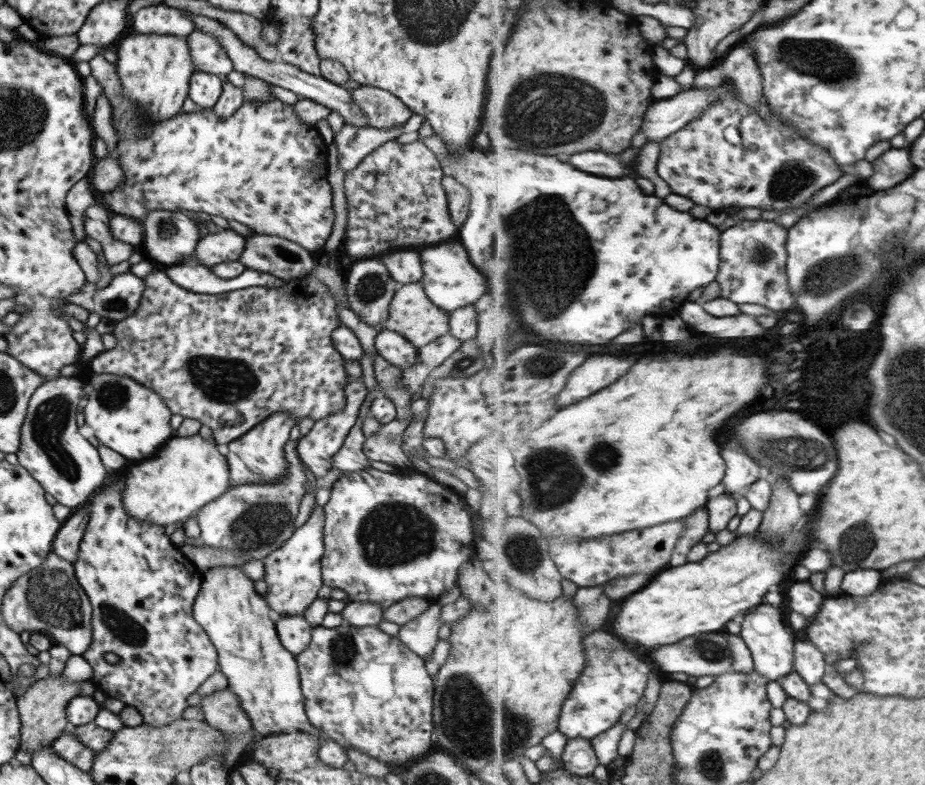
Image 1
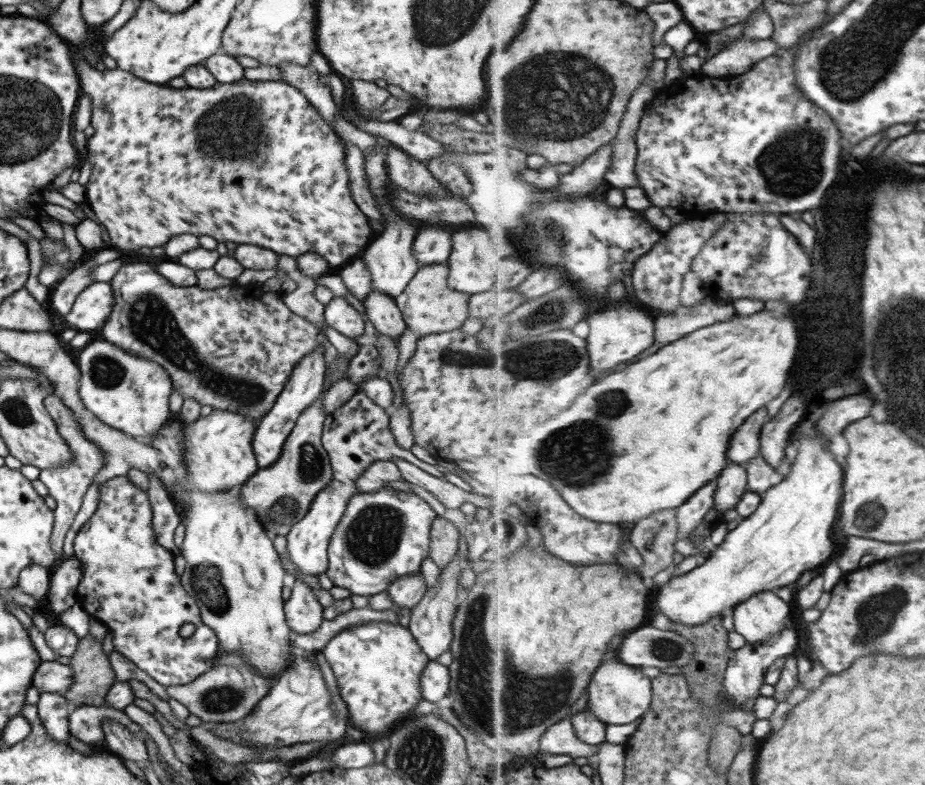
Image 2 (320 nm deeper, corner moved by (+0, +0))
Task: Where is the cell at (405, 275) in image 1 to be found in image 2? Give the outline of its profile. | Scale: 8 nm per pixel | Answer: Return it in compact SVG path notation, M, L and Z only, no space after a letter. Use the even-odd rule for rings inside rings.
M421 225L411 245L418 266L441 264L448 260L454 229L443 225Z

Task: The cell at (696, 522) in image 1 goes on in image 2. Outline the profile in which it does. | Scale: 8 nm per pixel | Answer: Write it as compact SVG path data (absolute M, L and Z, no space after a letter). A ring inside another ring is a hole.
M717 480L709 482L704 489L697 490L684 506L677 509L677 518L680 524L678 538L689 538L696 528L705 522L707 512L715 507Z

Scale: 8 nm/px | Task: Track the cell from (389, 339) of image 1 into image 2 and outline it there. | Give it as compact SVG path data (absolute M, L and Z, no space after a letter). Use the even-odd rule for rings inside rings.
M371 290L362 300L362 305L366 320L371 322L376 332L394 338L397 343L406 324L403 322L401 311L397 308L394 299Z

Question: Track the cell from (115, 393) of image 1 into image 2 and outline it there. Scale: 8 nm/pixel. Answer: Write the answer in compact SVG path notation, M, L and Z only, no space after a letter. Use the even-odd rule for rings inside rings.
M97 336L82 348L76 365L80 372L78 393L82 403L103 424L134 439L151 440L173 418L167 405L172 392L171 379L154 362L126 353Z

